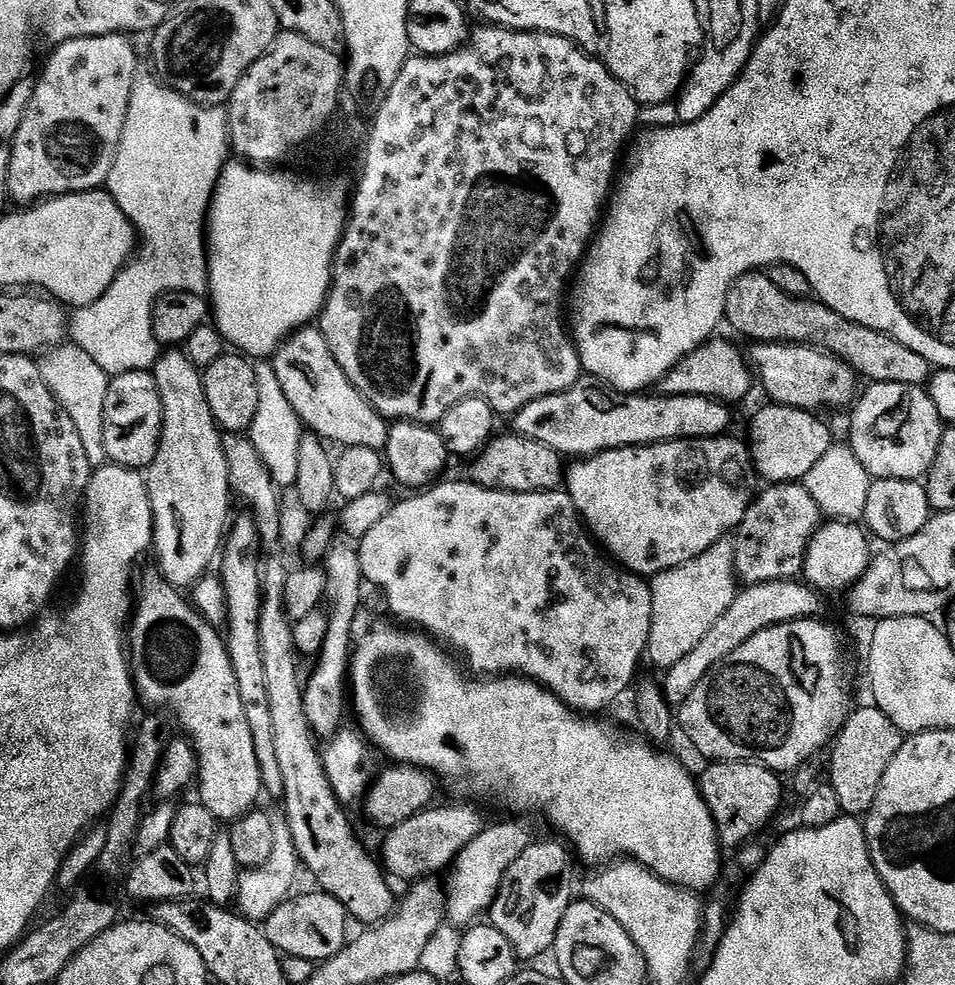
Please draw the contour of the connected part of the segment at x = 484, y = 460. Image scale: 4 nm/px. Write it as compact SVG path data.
M519 434L511 435L497 435L489 440L483 452L471 461L471 483L499 492L550 492L559 489L566 480L565 457L542 442Z

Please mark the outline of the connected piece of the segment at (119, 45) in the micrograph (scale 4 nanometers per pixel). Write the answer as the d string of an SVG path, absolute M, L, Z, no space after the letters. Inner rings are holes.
M117 34L115 36L87 36L86 38L74 38L68 40L64 44L55 45L51 49L52 57L48 60L48 65L44 68L44 73L40 76L40 81L37 79L34 84L34 98L30 102L30 106L26 110L26 118L22 118L22 126L18 126L18 138L14 138L14 150L12 151L12 157L10 158L10 174L8 175L8 194L13 201L17 200L17 205L31 206L45 198L51 198L54 196L69 196L71 192L91 192L99 189L101 185L105 183L110 174L110 170L114 166L114 158L118 154L118 146L120 145L120 139L122 138L122 130L126 126L126 118L128 117L128 107L130 106L130 94L132 93L132 87L134 82L138 79L138 71L136 72L136 48L131 44L129 37L124 34Z

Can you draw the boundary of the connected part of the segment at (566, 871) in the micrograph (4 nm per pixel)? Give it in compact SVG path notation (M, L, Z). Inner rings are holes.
M559 839L539 840L529 844L514 866L506 870L500 893L490 909L490 923L510 938L510 946L514 946L521 961L544 956L547 952L549 955L555 949L562 914L566 914L574 899L572 883L576 880L577 865L569 845Z

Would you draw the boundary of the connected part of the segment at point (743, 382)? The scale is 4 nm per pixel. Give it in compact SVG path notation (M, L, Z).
M713 338L696 348L682 362L670 369L658 388L666 396L708 396L711 400L733 402L754 388L754 372L749 361L728 340Z

